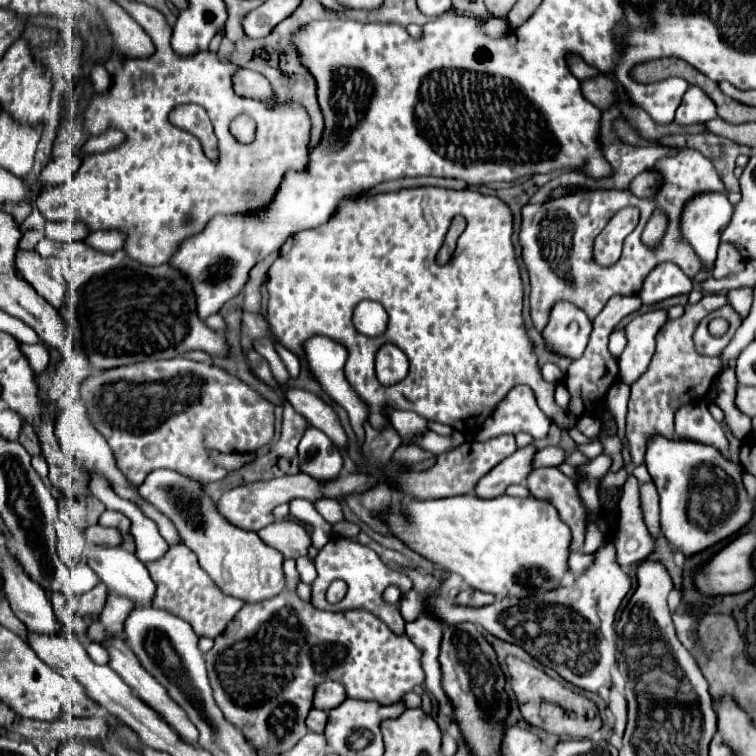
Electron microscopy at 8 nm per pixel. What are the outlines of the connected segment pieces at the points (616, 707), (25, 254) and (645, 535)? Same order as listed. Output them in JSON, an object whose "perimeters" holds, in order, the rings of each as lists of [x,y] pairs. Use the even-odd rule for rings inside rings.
{"perimeters":[[[[609,689],[609,711],[615,719],[615,725],[613,725],[613,731],[615,735],[623,735],[625,731],[625,725],[627,725],[627,699],[623,693],[619,693],[617,689]]],[[[19,249],[15,255],[15,271],[23,281],[27,281],[39,295],[53,305],[63,309],[67,301],[67,281],[65,269],[59,257],[41,257],[35,249]]],[[[629,475],[623,495],[619,499],[619,521],[613,543],[617,547],[619,563],[623,563],[623,567],[647,561],[655,549],[655,539],[643,523],[639,481],[633,475]]]]}

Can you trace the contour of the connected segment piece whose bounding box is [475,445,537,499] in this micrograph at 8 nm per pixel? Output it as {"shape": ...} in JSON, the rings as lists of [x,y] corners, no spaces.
{"shape":[[[535,445],[517,449],[515,455],[509,455],[507,459],[503,459],[503,463],[499,463],[499,467],[491,471],[491,475],[485,475],[479,481],[479,487],[475,489],[475,493],[483,499],[493,499],[497,495],[503,495],[509,485],[523,483],[525,477],[529,477],[529,473],[533,471],[535,453],[537,453]]]}

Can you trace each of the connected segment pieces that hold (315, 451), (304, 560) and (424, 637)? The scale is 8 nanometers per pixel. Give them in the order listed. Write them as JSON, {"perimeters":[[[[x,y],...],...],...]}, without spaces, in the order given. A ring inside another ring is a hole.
{"perimeters":[[[[307,429],[299,443],[301,471],[315,475],[315,479],[335,479],[343,467],[343,457],[331,439],[319,429]]],[[[299,557],[297,559],[297,571],[299,571],[301,581],[305,581],[307,585],[311,585],[315,581],[317,573],[315,573],[315,565],[313,565],[313,561],[309,557]]],[[[421,615],[415,623],[407,623],[407,637],[423,651],[423,669],[427,673],[425,687],[437,699],[440,706],[449,704],[449,700],[441,687],[441,669],[439,669],[439,643],[441,643],[441,623],[427,619]]]]}

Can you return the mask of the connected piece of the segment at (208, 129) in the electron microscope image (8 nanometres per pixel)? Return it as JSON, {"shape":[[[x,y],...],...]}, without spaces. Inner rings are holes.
{"shape":[[[177,105],[171,113],[169,113],[169,121],[179,127],[185,129],[189,133],[193,133],[195,137],[199,137],[199,141],[203,143],[205,155],[211,161],[217,161],[219,157],[219,147],[217,147],[217,137],[213,133],[211,121],[205,113],[203,107],[199,105]]]}

